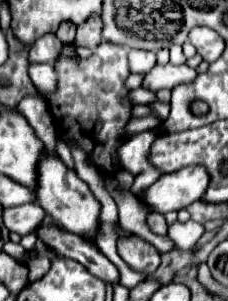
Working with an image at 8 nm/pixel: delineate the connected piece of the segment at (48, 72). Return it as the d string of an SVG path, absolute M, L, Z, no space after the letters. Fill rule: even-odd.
M30 64L28 74L39 92L49 94L49 92L55 90L55 86L57 86L57 74L55 74L55 70L53 70L51 64Z

